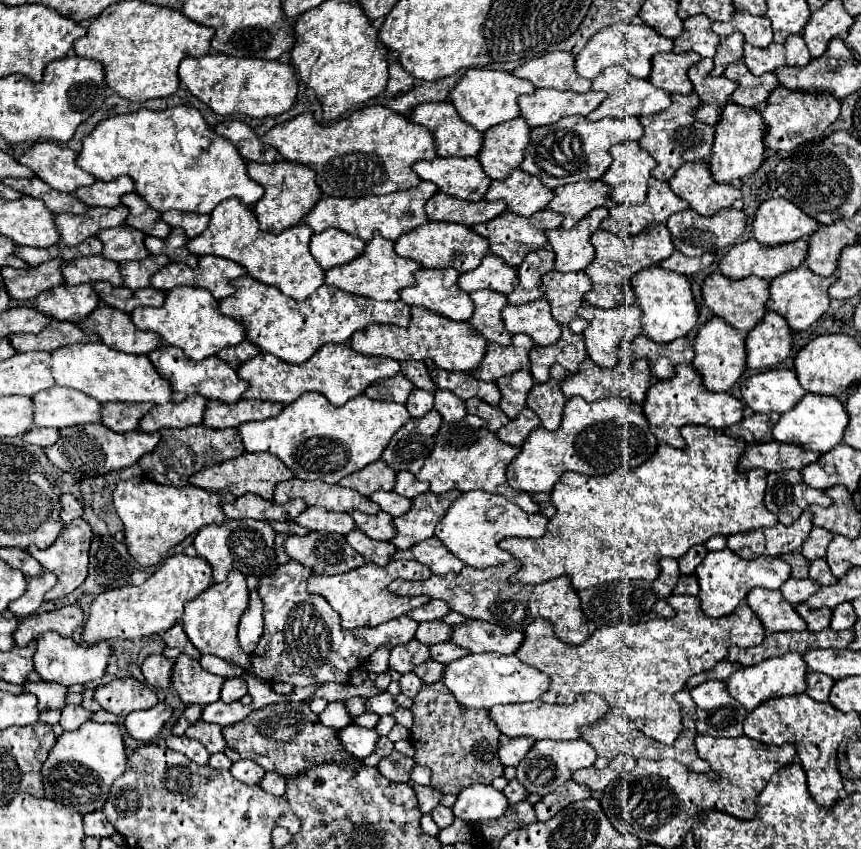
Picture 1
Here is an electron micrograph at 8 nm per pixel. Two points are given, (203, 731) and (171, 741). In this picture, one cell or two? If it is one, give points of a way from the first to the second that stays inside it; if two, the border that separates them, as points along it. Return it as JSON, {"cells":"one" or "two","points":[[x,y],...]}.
{"cells":"two","points":[[185,735],[189,738],[198,740],[207,749],[207,752],[209,752],[210,755]]}

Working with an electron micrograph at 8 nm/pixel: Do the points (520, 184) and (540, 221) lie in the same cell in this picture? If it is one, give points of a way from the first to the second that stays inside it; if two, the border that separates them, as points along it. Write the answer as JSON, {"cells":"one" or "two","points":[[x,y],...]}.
{"cells":"two","points":[[506,209],[509,209],[517,216],[527,217],[536,211],[544,210],[548,207]]}

